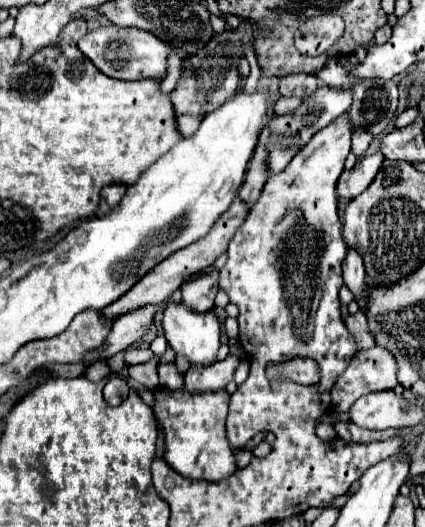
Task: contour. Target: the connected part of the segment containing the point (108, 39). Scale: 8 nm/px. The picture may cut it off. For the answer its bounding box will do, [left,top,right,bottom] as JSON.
[79,25,171,81]

